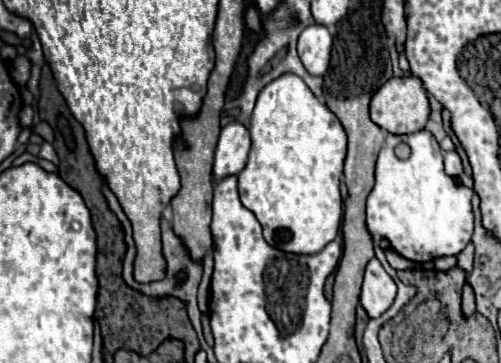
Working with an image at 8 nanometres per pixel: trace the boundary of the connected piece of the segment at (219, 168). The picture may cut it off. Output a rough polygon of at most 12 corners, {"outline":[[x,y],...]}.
{"outline":[[241,122],[221,130],[213,162],[215,180],[239,174],[251,150]]}

